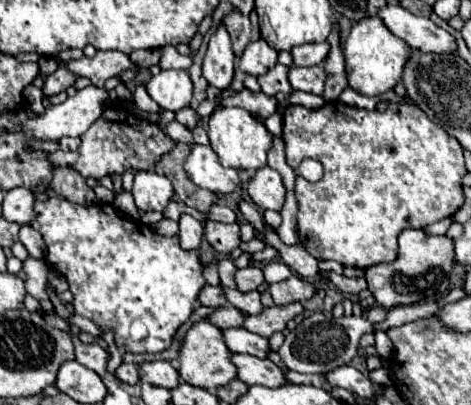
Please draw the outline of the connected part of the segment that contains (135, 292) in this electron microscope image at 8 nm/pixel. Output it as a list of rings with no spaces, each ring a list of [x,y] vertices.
[[[49,197],[35,201],[33,211],[37,211],[37,219],[33,219],[31,227],[37,229],[45,241],[45,261],[49,269],[65,277],[73,293],[75,313],[91,319],[101,331],[113,331],[115,345],[121,353],[157,353],[167,349],[179,325],[189,319],[199,291],[207,285],[201,275],[203,267],[197,251],[183,251],[177,235],[157,235],[141,221],[125,219],[125,215],[109,203],[77,205],[63,197]]]

